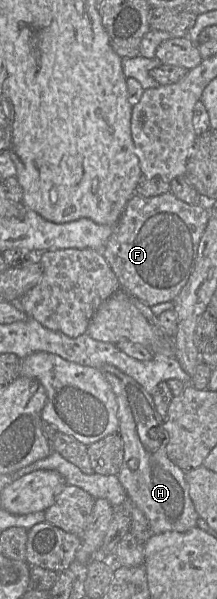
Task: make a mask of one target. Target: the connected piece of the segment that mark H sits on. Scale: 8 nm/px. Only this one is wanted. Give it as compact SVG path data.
M105 364L100 371L111 385L118 404L118 433L124 446L118 478L128 497L148 519L152 535L168 531L185 532L196 527L199 515L189 495L186 472L167 456L168 433L151 394L113 365Z

